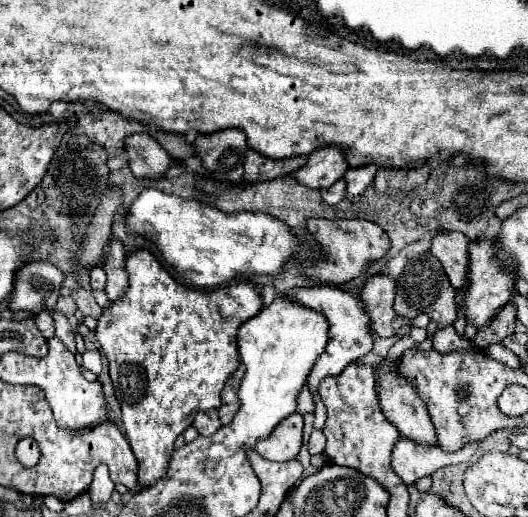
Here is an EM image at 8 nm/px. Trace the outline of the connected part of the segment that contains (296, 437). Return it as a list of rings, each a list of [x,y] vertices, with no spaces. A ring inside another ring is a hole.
[[[292,413],[288,419],[276,425],[272,435],[256,443],[256,453],[270,461],[288,461],[298,455],[302,445],[302,415]]]

